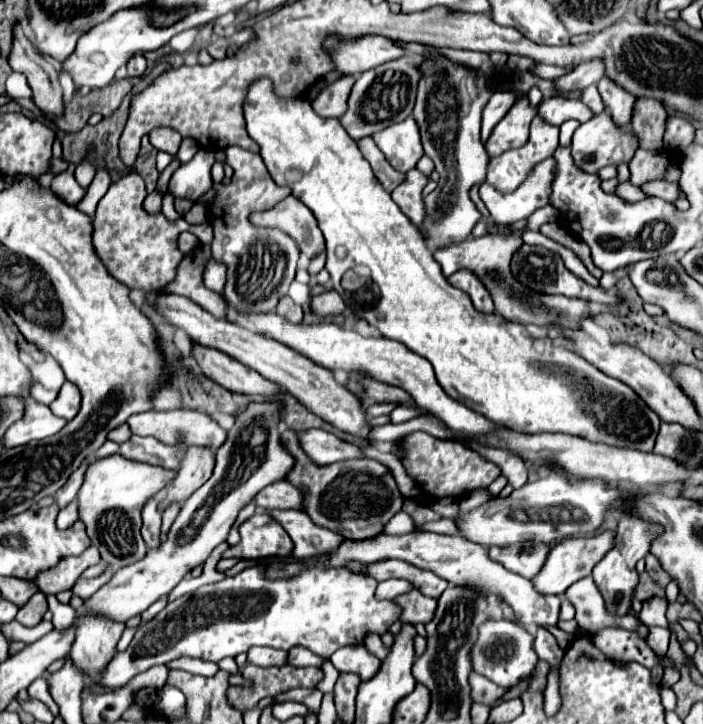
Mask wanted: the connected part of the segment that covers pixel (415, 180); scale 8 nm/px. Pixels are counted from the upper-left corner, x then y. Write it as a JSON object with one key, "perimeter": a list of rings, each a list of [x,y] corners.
{"perimeter":[[[417,169],[407,173],[407,179],[403,185],[397,187],[397,191],[393,191],[393,199],[399,203],[401,211],[415,223],[421,225],[423,217],[425,217],[425,205],[423,205],[423,197],[421,191],[427,185],[427,177],[421,175]]]}

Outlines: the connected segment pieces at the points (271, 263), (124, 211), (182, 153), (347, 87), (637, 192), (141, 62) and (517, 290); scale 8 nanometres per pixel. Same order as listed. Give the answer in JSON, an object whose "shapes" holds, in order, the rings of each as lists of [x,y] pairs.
{"shapes":[[[[227,147],[227,163],[235,169],[233,173],[233,181],[227,187],[219,187],[215,189],[215,199],[209,205],[209,223],[213,227],[213,257],[219,259],[219,263],[223,263],[227,267],[227,287],[223,291],[227,303],[229,303],[229,313],[227,313],[227,321],[237,321],[237,315],[241,315],[243,311],[247,313],[267,313],[273,311],[279,303],[279,257],[299,257],[299,247],[295,247],[295,241],[287,235],[283,235],[281,231],[269,229],[269,227],[255,227],[249,217],[255,211],[269,211],[271,207],[275,207],[279,201],[283,201],[285,197],[291,195],[289,187],[279,187],[275,185],[275,181],[271,179],[267,167],[263,165],[263,159],[255,153],[247,153],[239,147]]],[[[129,173],[113,183],[95,211],[93,245],[115,279],[127,283],[129,289],[155,291],[175,277],[177,265],[183,259],[183,253],[177,249],[177,235],[187,231],[189,223],[185,219],[169,223],[163,213],[145,213],[141,207],[145,197],[145,183],[137,173]]],[[[183,139],[181,147],[179,147],[179,161],[181,163],[187,163],[191,161],[191,157],[199,151],[199,145],[193,141],[193,139]]],[[[343,77],[331,85],[327,85],[321,95],[313,101],[313,111],[319,117],[335,117],[339,119],[343,111],[347,111],[347,95],[351,93],[355,79],[353,77]]],[[[619,183],[619,187],[617,187],[617,195],[621,197],[621,199],[627,199],[627,201],[639,201],[639,199],[643,199],[643,197],[647,197],[647,193],[643,193],[643,189],[641,187],[637,187],[637,185],[633,185],[633,183]]],[[[135,55],[127,63],[127,75],[129,77],[141,77],[145,73],[145,69],[147,69],[147,61],[143,55]]],[[[485,235],[483,239],[467,239],[463,243],[453,243],[445,249],[439,249],[433,253],[435,261],[441,265],[441,271],[445,277],[453,275],[455,271],[469,269],[483,279],[483,285],[487,291],[491,291],[495,311],[501,313],[505,319],[519,321],[523,325],[537,325],[537,327],[581,327],[583,319],[587,319],[589,313],[589,301],[583,299],[565,299],[565,295],[543,295],[543,299],[535,299],[531,291],[523,289],[523,283],[519,283],[511,275],[511,259],[515,251],[523,245],[523,239],[519,235]]]]}

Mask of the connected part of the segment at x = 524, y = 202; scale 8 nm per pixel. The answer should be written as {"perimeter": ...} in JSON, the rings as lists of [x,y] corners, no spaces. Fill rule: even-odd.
{"perimeter":[[[545,159],[513,193],[499,193],[489,183],[479,187],[479,195],[495,223],[517,223],[527,219],[535,209],[549,203],[551,185],[555,179],[555,159]]]}

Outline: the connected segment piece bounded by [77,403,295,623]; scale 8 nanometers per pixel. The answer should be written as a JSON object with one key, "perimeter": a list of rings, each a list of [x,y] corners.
{"perimeter":[[[249,403],[235,417],[235,425],[229,429],[227,441],[217,449],[211,479],[185,501],[167,533],[167,541],[157,549],[149,549],[145,559],[119,569],[109,583],[105,583],[93,597],[83,601],[77,615],[89,613],[125,623],[127,619],[141,615],[163,595],[169,595],[191,569],[207,561],[211,551],[227,539],[239,511],[253,503],[255,495],[263,487],[287,479],[291,467],[295,465],[295,457],[283,447],[277,431],[281,421],[279,409],[281,403]]]}

